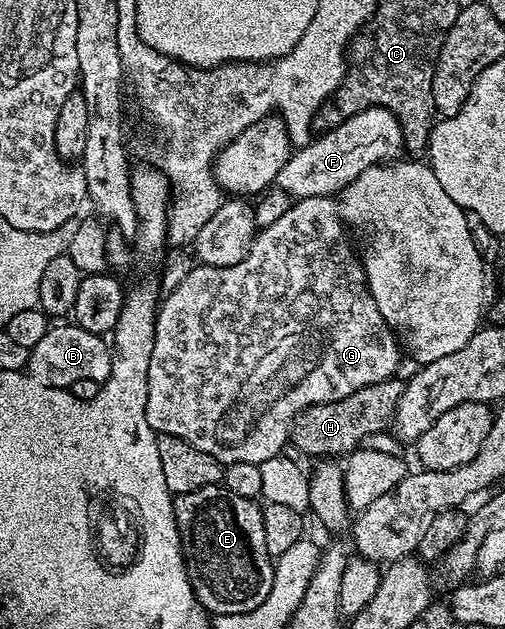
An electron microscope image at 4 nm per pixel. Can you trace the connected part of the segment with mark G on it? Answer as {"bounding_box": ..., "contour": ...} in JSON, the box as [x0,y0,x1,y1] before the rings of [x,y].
{"bounding_box":[146,196,400,466],"contour":[[[317,196],[294,200],[291,205],[287,212],[280,213],[262,233],[259,231],[253,237],[250,252],[242,261],[223,268],[193,267],[174,290],[165,293],[157,311],[152,363],[148,365],[146,403],[148,426],[152,426],[156,434],[184,438],[184,442],[196,446],[196,450],[204,450],[204,454],[216,458],[223,466],[236,462],[252,462],[260,465],[268,461],[268,458],[283,455],[282,447],[287,447],[290,428],[302,412],[318,403],[336,402],[337,399],[348,398],[348,394],[356,394],[356,390],[364,386],[389,380],[397,373],[394,371],[398,368],[400,345],[392,329],[384,322],[372,298],[370,287],[366,284],[366,271],[362,268],[359,253],[348,235],[348,229],[338,215],[337,203],[329,196]]]}

